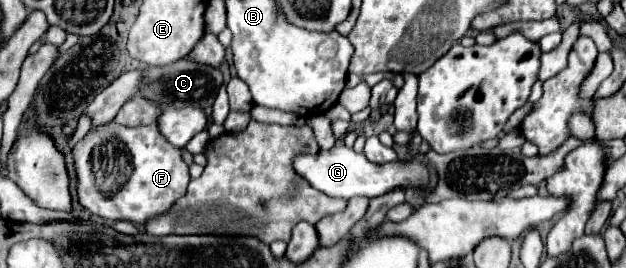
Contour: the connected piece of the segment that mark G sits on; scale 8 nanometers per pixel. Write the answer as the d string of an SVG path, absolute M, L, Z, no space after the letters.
M342 141L336 143L330 151L320 151L318 155L298 155L294 159L294 169L300 173L314 189L326 193L328 197L352 199L352 197L380 197L398 187L402 189L426 189L430 183L430 171L426 163L418 157L410 159L396 159L390 163L372 163L364 157L364 153L356 153L354 149L346 147Z

